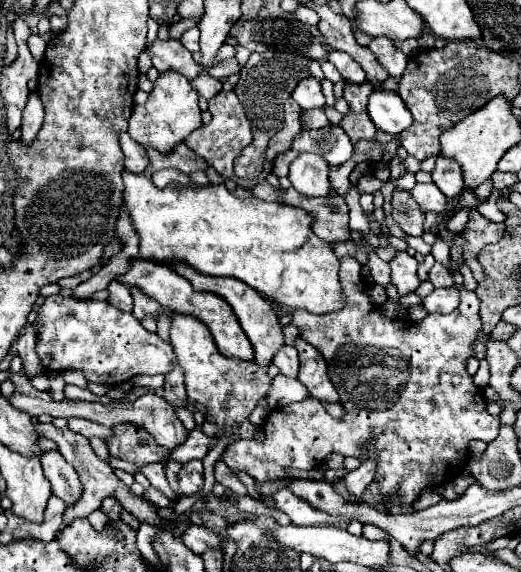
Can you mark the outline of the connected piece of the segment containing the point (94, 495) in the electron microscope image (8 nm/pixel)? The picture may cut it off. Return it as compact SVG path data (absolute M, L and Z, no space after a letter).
M36 423L36 429L38 429L38 435L40 435L40 437L48 437L48 439L54 439L54 441L58 443L58 451L60 451L62 457L66 457L66 461L76 469L76 473L80 475L80 481L82 481L82 485L84 485L82 499L80 499L74 507L68 507L68 509L66 509L62 527L66 527L66 525L68 525L72 519L76 519L76 517L88 517L92 511L100 509L102 499L114 497L116 501L120 501L122 509L124 509L126 513L134 515L140 523L148 523L148 525L152 525L152 527L160 527L160 529L166 529L166 531L176 531L176 529L178 529L178 525L176 525L172 519L162 517L162 515L158 513L158 509L156 509L152 503L148 503L148 501L144 501L140 495L132 493L132 489L130 489L128 485L124 485L124 483L116 477L114 471L112 471L112 467L110 467L108 463L100 461L100 459L94 455L92 447L90 447L90 443L88 443L88 439L86 439L84 435L72 433L70 429L58 429L58 427L54 427L52 423Z

